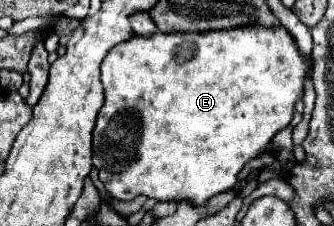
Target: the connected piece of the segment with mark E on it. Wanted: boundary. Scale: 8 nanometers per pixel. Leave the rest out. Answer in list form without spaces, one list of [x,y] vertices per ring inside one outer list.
[[[284,26],[280,28],[230,28],[228,32],[202,32],[202,34],[162,34],[150,38],[134,36],[128,42],[114,46],[102,62],[102,84],[104,84],[104,106],[98,112],[98,120],[92,132],[92,154],[94,154],[94,168],[98,170],[98,178],[104,184],[110,198],[118,202],[134,200],[136,196],[148,196],[158,202],[190,202],[194,206],[204,206],[212,196],[232,190],[236,184],[236,174],[242,166],[256,158],[270,142],[272,136],[290,124],[294,102],[302,98],[302,86],[306,80],[306,72],[310,66],[298,54],[292,36],[286,32]]]

